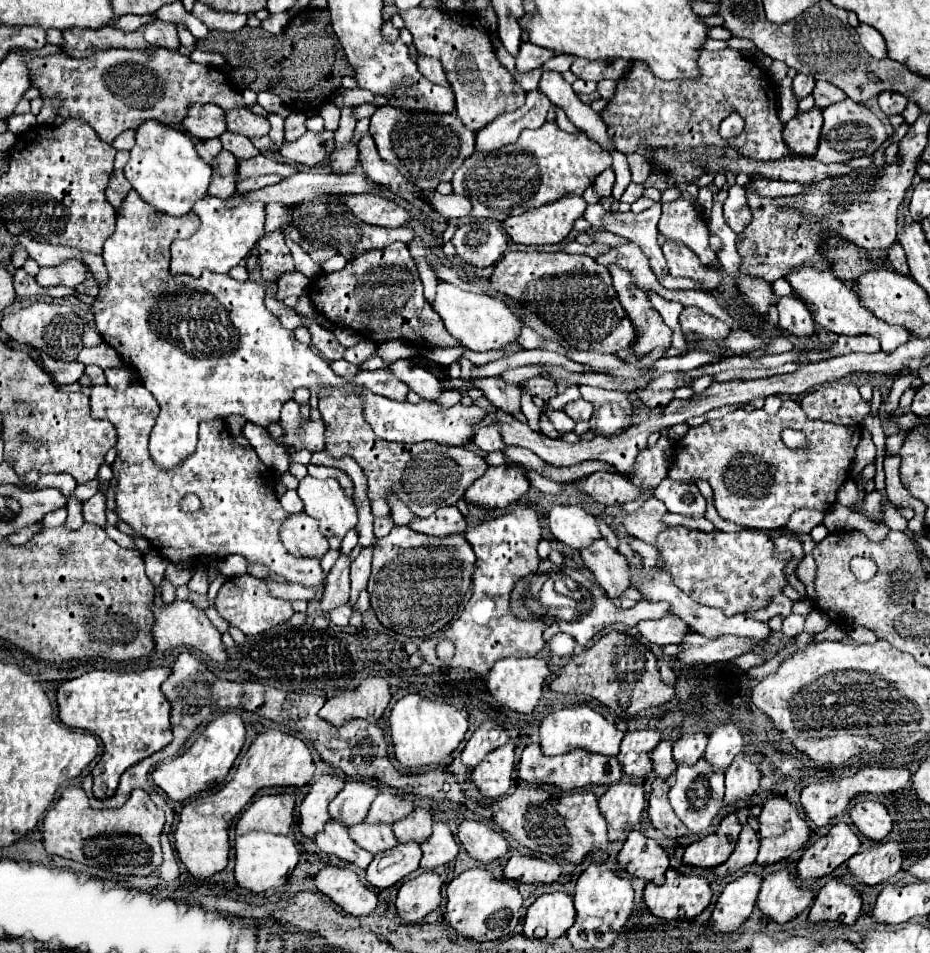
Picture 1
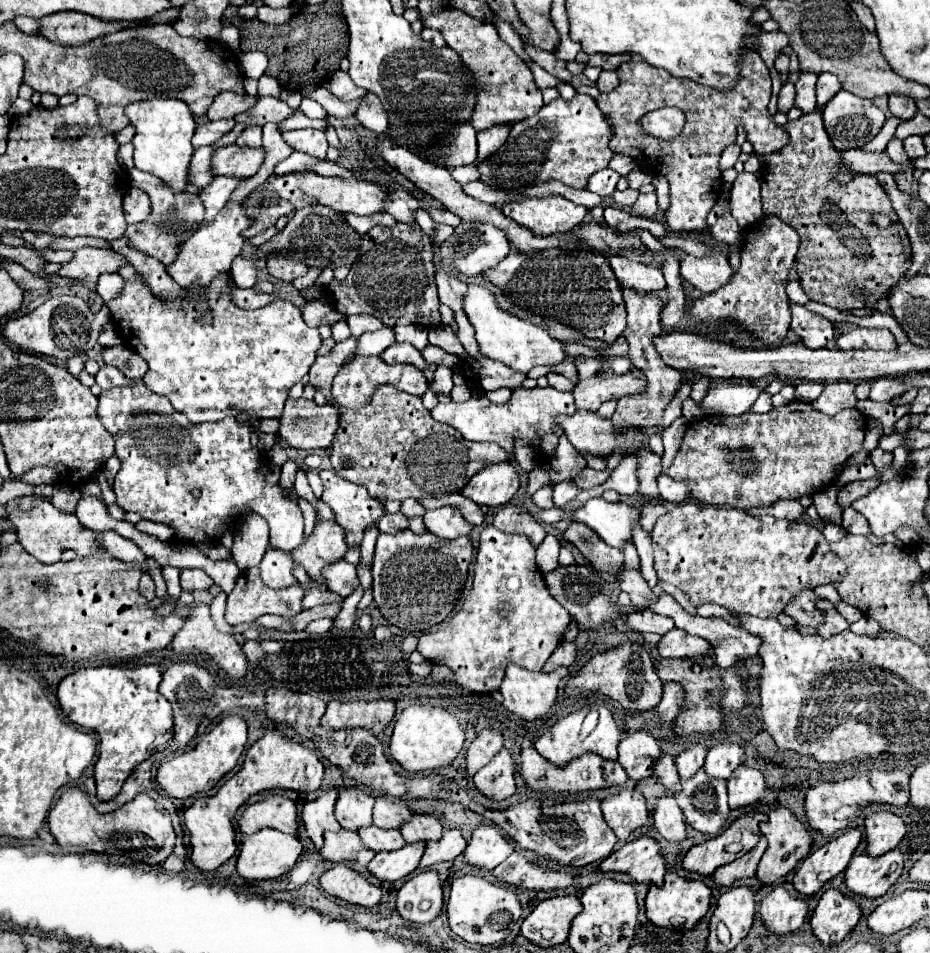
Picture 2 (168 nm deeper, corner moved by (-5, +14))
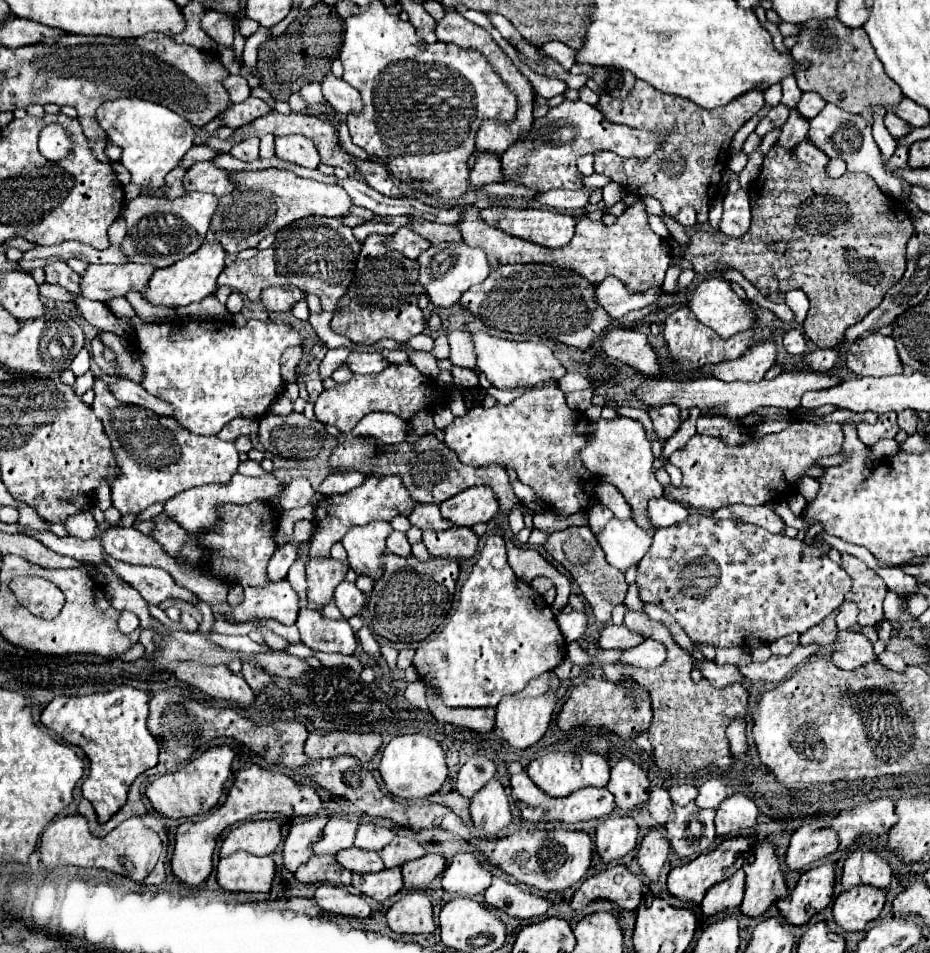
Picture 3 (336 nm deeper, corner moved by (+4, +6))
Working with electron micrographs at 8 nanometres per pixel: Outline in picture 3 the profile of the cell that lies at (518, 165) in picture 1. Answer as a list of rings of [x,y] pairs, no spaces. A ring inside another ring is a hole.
[[[565,100],[561,106],[549,108],[543,118],[533,120],[529,132],[521,134],[519,140],[503,152],[501,166],[505,182],[521,184],[537,192],[547,192],[553,188],[579,190],[583,182],[579,178],[581,172],[577,170],[577,158],[597,150],[613,150],[623,158],[647,158],[661,146],[665,136],[665,132],[647,132],[613,124],[605,120],[595,106],[581,100]]]

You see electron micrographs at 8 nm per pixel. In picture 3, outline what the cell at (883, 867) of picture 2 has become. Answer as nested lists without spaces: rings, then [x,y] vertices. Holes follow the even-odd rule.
[[[855,886],[843,890],[833,904],[835,922],[845,930],[863,930],[869,920],[875,920],[885,904],[887,890],[875,886]]]

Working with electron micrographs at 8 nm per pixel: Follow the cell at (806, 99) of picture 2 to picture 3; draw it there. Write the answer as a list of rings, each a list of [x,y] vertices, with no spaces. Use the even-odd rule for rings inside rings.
[[[791,108],[791,114],[789,114],[787,122],[783,124],[777,144],[783,148],[795,148],[807,136],[807,130],[809,130],[809,120],[801,118],[797,108]]]

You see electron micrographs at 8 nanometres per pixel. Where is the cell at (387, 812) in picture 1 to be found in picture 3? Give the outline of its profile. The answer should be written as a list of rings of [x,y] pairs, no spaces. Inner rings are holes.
[[[367,822],[359,826],[355,846],[363,850],[383,850],[393,838],[395,838],[395,828],[385,828]]]

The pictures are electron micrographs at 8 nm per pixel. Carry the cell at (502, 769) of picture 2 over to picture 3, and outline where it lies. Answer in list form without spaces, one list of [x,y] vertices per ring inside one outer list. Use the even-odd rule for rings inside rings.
[[[493,776],[483,790],[471,798],[471,820],[479,832],[473,832],[475,838],[495,838],[501,828],[511,822],[509,800],[499,776]]]

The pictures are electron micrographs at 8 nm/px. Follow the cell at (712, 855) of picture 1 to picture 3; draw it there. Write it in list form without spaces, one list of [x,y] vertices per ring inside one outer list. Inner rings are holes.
[[[749,836],[729,838],[729,840],[723,840],[713,852],[699,854],[695,860],[671,868],[669,878],[667,878],[667,888],[669,888],[669,892],[671,892],[673,896],[679,896],[681,900],[693,900],[693,902],[699,904],[699,902],[703,900],[705,892],[707,892],[713,884],[717,884],[717,882],[733,876],[733,874],[741,868],[743,856],[745,856],[745,852],[749,850],[751,844],[755,844],[755,838],[749,838]]]

